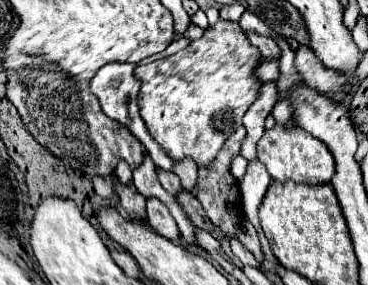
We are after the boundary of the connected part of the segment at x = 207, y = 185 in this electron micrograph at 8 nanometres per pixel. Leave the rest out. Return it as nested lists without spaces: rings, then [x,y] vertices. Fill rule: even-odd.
[[[240,126],[222,146],[222,150],[218,152],[218,156],[204,168],[198,170],[198,184],[192,190],[192,194],[200,200],[202,208],[206,210],[206,216],[212,220],[212,224],[216,224],[218,228],[222,228],[222,232],[226,236],[236,238],[236,226],[242,222],[244,218],[244,210],[242,210],[242,200],[240,200],[240,190],[238,190],[238,180],[230,174],[230,164],[234,160],[234,156],[238,154],[238,148],[242,144],[246,136],[244,126]]]

